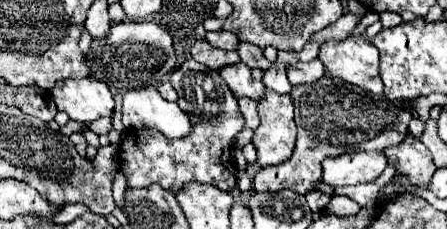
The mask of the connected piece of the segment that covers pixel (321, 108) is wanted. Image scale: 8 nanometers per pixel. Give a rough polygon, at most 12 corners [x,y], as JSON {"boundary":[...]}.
{"boundary":[[295,85],[295,153],[253,189],[305,195],[325,157],[399,145],[409,111],[343,91]]}

